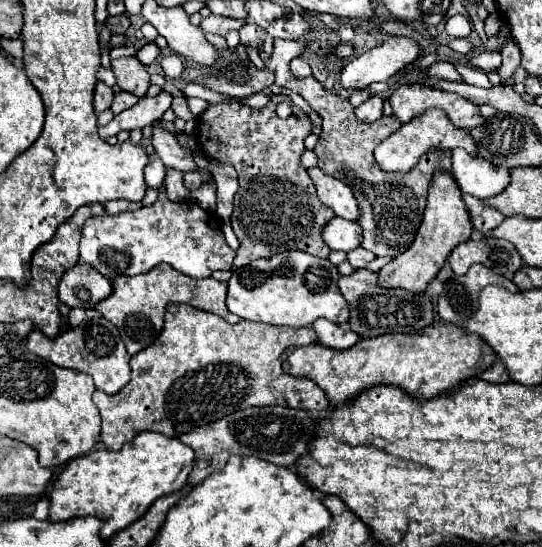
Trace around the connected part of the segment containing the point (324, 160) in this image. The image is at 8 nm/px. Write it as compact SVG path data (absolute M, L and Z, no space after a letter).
M274 40L274 52L270 60L266 60L266 68L270 68L276 74L278 86L284 86L300 94L312 106L312 110L316 110L324 118L322 134L318 144L314 146L314 152L318 156L318 166L328 176L342 180L356 196L356 202L360 208L358 224L364 230L364 238L360 246L368 248L376 256L396 258L398 254L408 250L408 246L414 242L414 236L422 222L426 196L428 196L428 188L432 184L434 172L436 170L448 172L452 164L450 162L452 152L428 152L428 156L422 156L420 164L416 164L416 168L412 168L412 172L408 174L382 172L374 162L374 148L398 130L402 124L394 116L384 116L372 124L358 122L354 116L352 104L346 98L324 90L324 86L318 80L314 78L292 80L289 63L293 58L300 56L302 50L304 50L302 40L296 40L296 42Z

